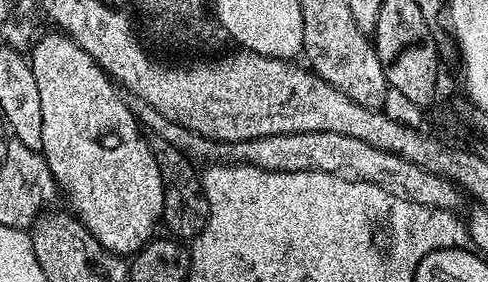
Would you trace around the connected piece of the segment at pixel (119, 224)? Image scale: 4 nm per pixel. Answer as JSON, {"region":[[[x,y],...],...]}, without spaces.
{"region":[[[52,30],[45,37],[38,39],[32,45],[33,56],[31,55],[31,63],[33,73],[35,74],[35,83],[39,86],[39,106],[43,110],[43,146],[40,153],[45,157],[47,166],[51,170],[54,180],[57,181],[58,189],[62,193],[69,195],[69,200],[73,203],[71,209],[72,215],[81,221],[81,225],[92,234],[98,242],[105,247],[107,252],[116,252],[122,258],[132,257],[138,253],[148,242],[154,239],[157,224],[162,223],[161,211],[165,205],[165,187],[163,186],[163,178],[159,174],[159,166],[155,162],[153,152],[149,148],[149,140],[143,135],[142,129],[139,127],[137,118],[133,116],[129,109],[128,103],[117,97],[119,88],[107,73],[101,69],[99,65],[93,61],[91,54],[87,54],[87,50],[83,50],[70,36],[62,34],[60,31]]]}

